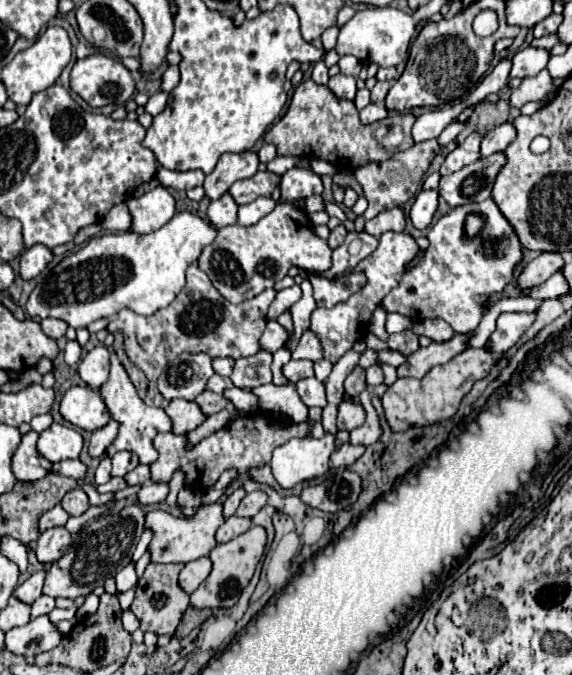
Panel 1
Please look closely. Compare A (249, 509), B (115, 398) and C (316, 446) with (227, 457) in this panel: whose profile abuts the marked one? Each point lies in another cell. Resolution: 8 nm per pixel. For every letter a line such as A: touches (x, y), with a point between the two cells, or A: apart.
A: apart
B: touches (155, 447)
C: touches (285, 443)

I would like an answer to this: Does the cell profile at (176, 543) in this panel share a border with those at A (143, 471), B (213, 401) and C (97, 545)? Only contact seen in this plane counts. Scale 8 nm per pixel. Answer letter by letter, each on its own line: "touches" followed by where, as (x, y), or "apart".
A: apart
B: apart
C: touches (144, 519)

